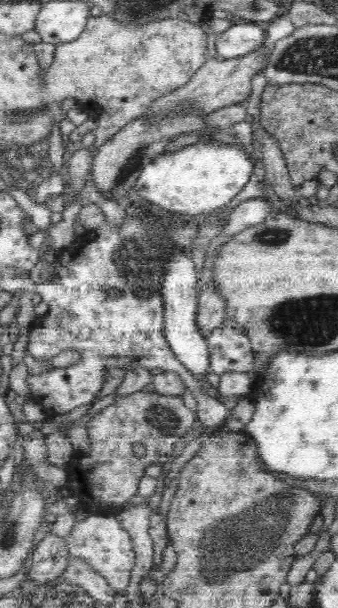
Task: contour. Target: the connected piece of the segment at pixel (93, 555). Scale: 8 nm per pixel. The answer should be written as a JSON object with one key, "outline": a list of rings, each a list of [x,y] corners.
{"outline":[[[116,514],[88,515],[75,522],[72,530],[64,538],[68,547],[69,560],[81,558],[92,571],[102,575],[115,592],[124,592],[130,584],[130,576],[136,562],[136,553],[130,535],[117,519]]]}

